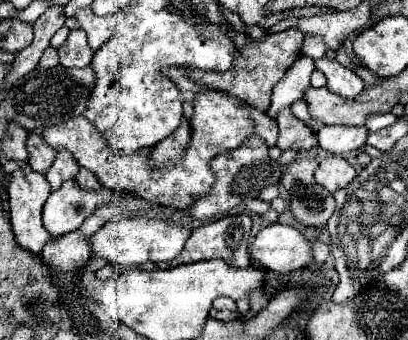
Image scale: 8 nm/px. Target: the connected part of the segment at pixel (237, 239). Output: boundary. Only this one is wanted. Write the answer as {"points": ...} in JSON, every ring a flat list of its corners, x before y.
{"points":[[247,213,243,215,231,215,223,217,219,221,213,221,209,225,203,225,193,231,189,237,189,243,185,245,185,251,177,255,177,259,167,263,157,263,157,269,171,269,185,263,197,263,197,261,209,261,209,259,223,259,229,265,235,267,249,267,249,235,251,235,251,217]]}

